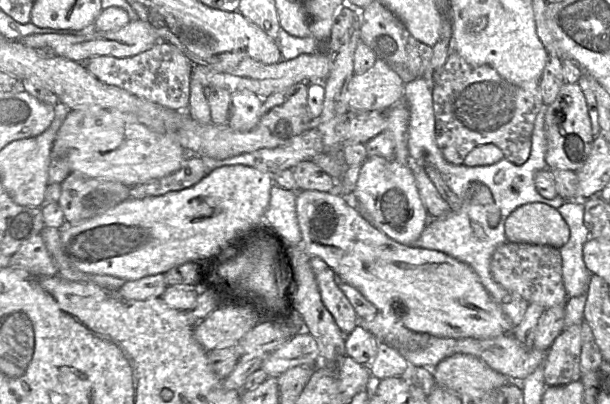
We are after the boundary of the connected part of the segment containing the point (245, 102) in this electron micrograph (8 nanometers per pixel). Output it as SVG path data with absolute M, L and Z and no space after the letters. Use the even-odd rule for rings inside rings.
M249 91L231 95L229 123L231 129L240 132L252 130L258 123L263 98Z

